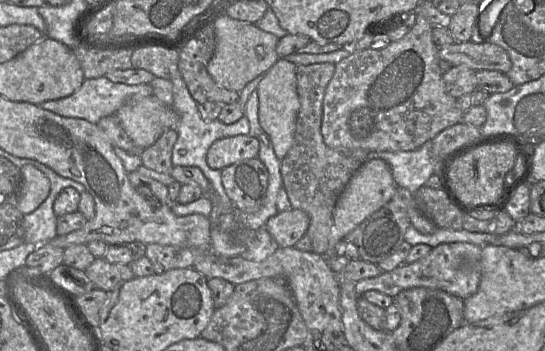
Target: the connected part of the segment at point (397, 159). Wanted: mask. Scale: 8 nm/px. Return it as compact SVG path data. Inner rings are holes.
M428 140L413 151L370 152L369 159L382 159L388 163L397 187L414 194L435 173L435 157L432 157L433 141Z

